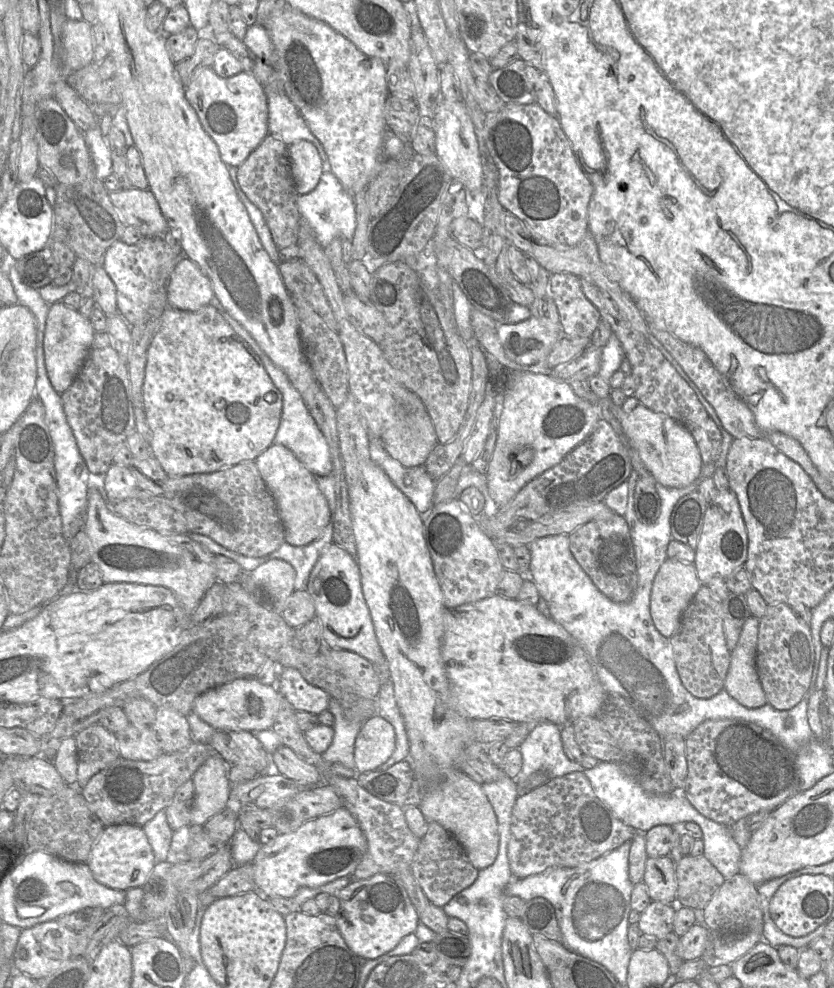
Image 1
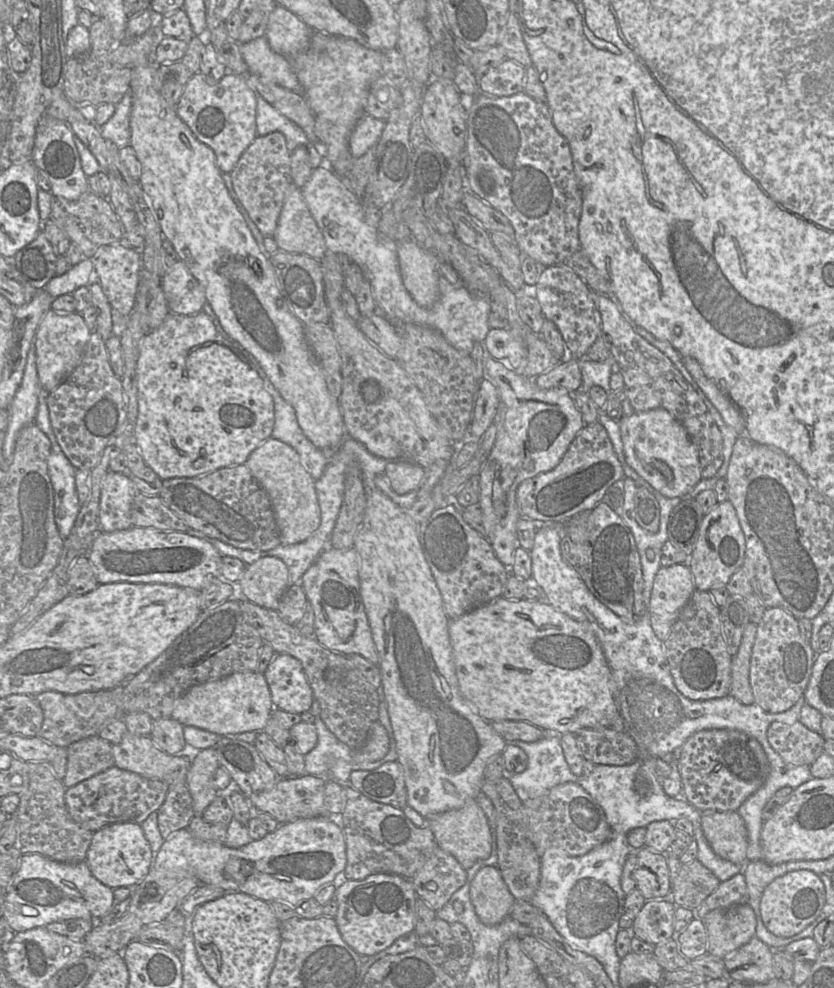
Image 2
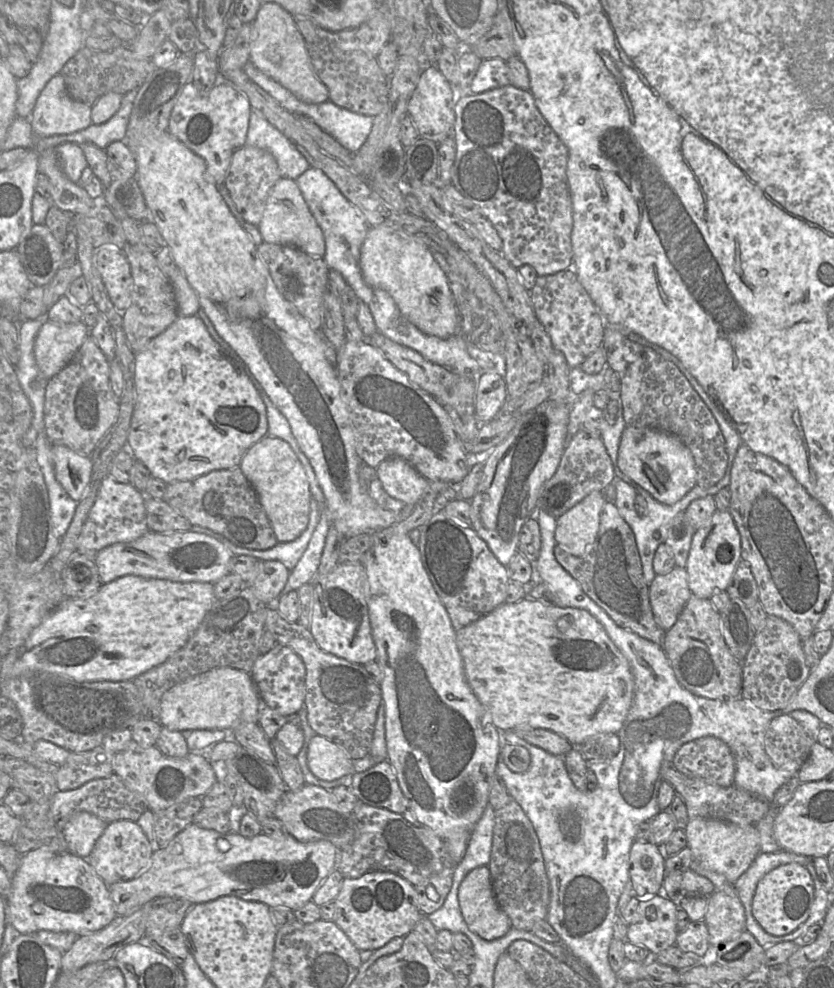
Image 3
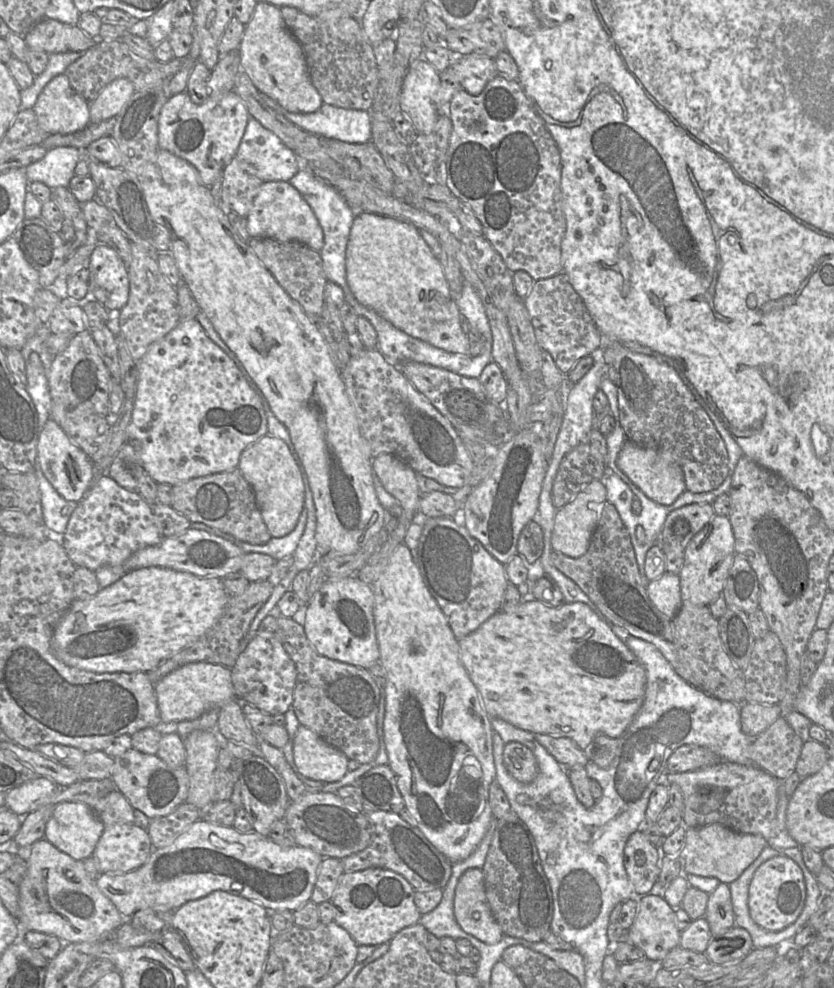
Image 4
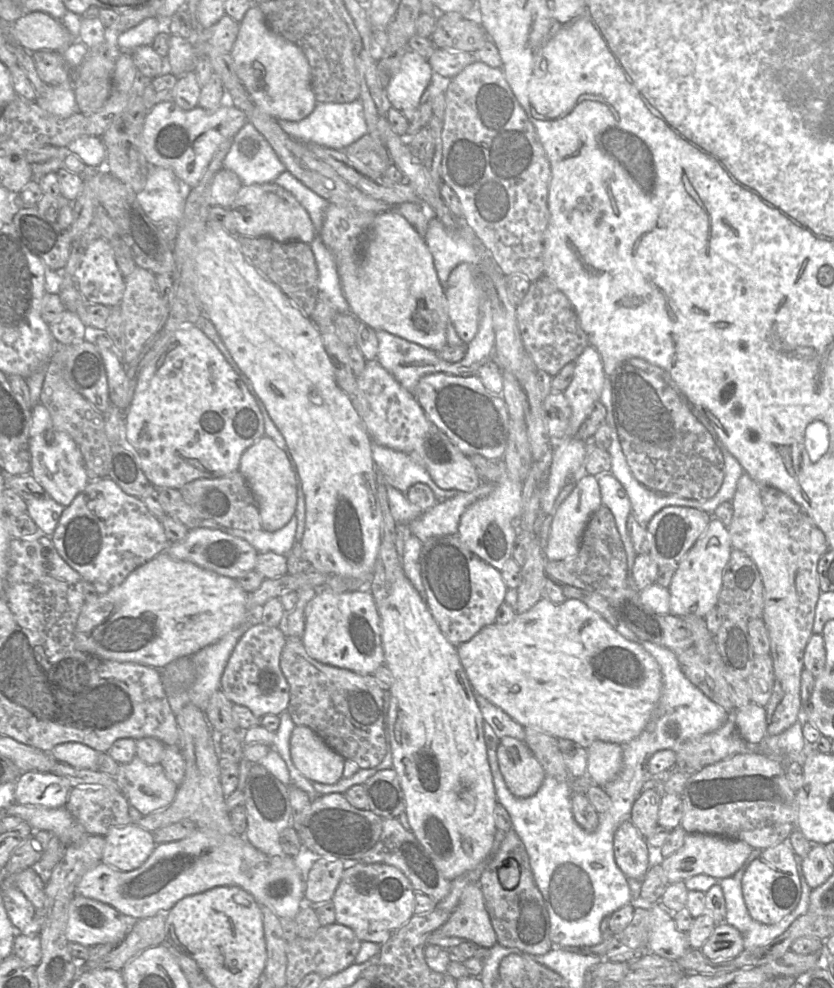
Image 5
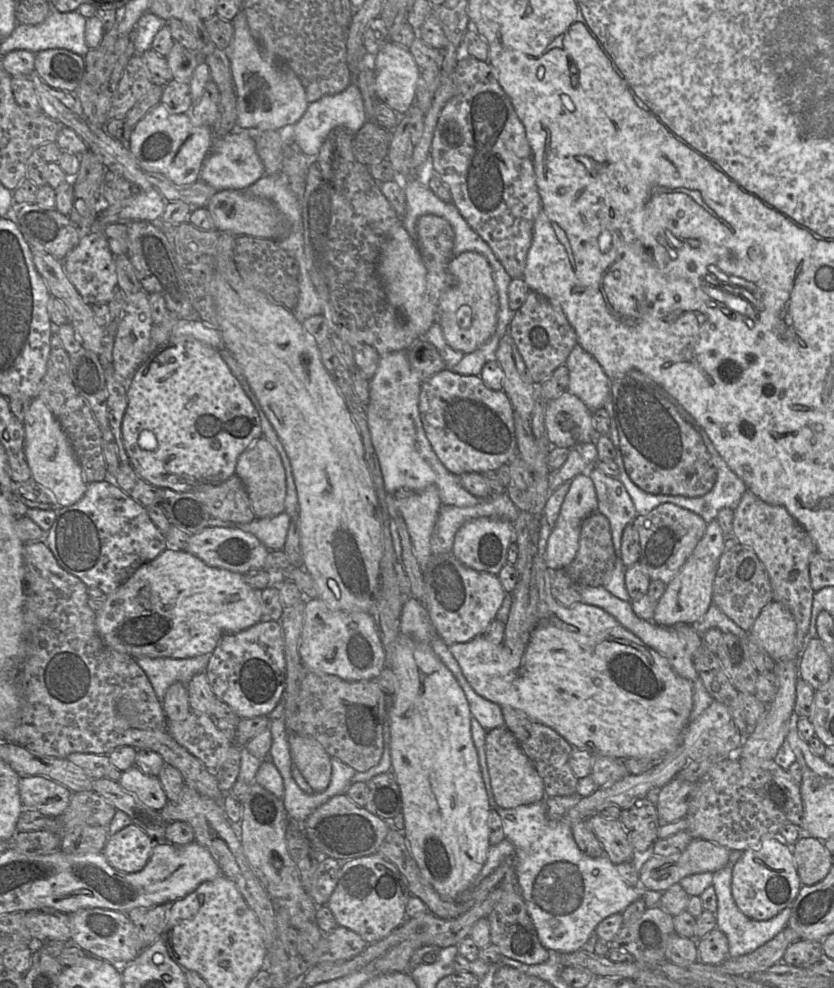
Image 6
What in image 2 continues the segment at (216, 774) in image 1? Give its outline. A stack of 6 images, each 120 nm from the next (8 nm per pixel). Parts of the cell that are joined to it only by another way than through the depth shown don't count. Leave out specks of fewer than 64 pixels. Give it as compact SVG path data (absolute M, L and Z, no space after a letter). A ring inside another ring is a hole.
M217 749L196 752L186 774L186 784L193 799L194 815L202 815L218 794L213 787L213 775L219 767Z

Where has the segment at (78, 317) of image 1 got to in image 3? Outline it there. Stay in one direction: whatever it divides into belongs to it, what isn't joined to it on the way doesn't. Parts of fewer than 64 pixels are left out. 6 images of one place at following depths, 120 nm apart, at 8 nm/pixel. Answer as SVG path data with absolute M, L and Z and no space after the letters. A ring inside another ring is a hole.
M47 320L34 342L34 357L46 379L58 374L74 357L90 328L84 322L63 323Z

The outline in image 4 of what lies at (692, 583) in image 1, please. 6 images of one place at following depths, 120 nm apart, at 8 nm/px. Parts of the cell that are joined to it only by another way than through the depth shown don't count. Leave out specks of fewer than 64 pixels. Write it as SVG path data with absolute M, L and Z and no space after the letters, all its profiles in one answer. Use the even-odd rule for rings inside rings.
M665 572L646 585L653 605L667 618L673 619L682 605L679 575Z

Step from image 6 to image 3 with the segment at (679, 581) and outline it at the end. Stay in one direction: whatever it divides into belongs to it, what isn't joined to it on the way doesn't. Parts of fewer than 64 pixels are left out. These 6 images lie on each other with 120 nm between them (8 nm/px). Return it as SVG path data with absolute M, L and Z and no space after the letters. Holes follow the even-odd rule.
M716 510L692 537L685 566L688 586L693 596L709 599L716 591L725 590L741 560L741 538L728 510Z

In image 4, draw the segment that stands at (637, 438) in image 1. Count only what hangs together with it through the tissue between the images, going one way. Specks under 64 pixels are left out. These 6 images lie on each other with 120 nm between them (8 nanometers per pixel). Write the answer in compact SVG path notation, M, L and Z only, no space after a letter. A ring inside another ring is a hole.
M626 439L617 465L648 498L658 504L672 504L686 490L683 471L669 451L642 448Z

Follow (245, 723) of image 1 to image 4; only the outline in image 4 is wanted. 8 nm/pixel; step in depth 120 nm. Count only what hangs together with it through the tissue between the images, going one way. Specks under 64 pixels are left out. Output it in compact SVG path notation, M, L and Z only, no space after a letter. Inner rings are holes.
M208 662L188 663L170 672L155 683L155 694L164 730L178 722L197 719L204 712L236 699L231 668Z

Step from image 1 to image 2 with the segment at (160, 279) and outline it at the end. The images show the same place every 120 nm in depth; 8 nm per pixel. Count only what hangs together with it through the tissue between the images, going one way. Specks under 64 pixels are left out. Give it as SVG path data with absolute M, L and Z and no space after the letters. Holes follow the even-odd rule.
M114 243L102 246L92 261L94 279L101 285L111 307L128 317L136 302L142 269L141 253Z

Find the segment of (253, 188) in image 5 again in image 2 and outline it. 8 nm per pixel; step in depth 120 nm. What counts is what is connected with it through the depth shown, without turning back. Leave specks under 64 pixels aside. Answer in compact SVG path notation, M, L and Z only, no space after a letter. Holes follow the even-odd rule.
M295 185L291 186L285 197L278 224L272 237L279 249L288 253L303 254L316 260L322 260L326 254L323 235L304 202L301 189Z

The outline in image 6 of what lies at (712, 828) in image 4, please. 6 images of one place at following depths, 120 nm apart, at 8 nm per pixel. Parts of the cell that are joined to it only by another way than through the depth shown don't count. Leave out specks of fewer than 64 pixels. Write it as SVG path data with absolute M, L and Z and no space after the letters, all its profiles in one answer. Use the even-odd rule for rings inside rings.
M693 838L686 849L677 855L668 857L654 855L648 859L639 871L639 880L642 888L652 891L664 892L673 884L692 874L702 872L716 872L726 866L729 860L730 850L714 842Z

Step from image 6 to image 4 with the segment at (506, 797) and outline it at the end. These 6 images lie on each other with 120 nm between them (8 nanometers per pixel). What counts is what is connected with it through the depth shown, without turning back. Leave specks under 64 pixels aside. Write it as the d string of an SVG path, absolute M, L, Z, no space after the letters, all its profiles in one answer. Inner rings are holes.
M509 742L504 746L504 764L517 781L531 783L538 774L538 764L534 753L519 742Z

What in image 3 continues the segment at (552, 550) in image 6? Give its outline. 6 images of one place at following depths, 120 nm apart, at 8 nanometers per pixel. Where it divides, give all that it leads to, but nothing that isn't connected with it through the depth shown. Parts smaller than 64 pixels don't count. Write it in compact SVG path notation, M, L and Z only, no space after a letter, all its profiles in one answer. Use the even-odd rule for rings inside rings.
M593 491L557 518L555 541L566 552L581 557L594 543L606 499L603 491Z

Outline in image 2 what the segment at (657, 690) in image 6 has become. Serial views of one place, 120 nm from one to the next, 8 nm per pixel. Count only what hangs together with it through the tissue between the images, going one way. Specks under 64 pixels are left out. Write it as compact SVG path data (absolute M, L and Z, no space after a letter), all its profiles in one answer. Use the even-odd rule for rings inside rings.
M501 596L458 619L450 620L449 634L461 693L476 708L479 714L488 721L524 721L539 727L546 733L561 734L565 732L575 733L582 728L610 728L614 720L621 717L618 710L617 685L598 639L587 625L556 610L550 604L528 601L524 598L521 600L508 600Z

